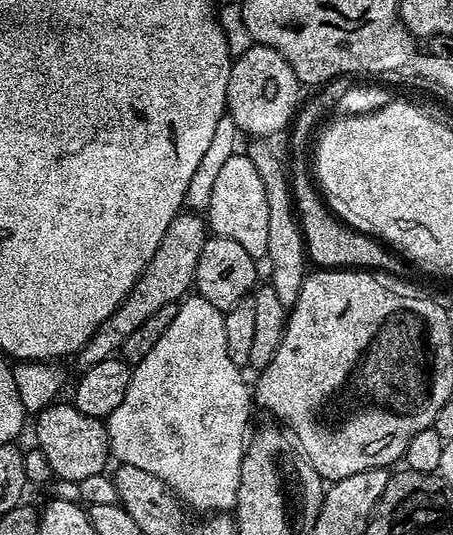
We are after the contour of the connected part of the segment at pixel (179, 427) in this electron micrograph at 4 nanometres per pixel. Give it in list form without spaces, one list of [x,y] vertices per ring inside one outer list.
[[[189,294],[177,306],[174,321],[170,321],[170,325],[166,325],[166,333],[162,333],[162,337],[158,337],[158,341],[154,341],[150,353],[146,353],[146,357],[142,357],[142,361],[132,367],[130,389],[126,389],[126,397],[122,397],[122,405],[118,405],[118,409],[114,409],[114,413],[110,413],[106,420],[108,450],[115,458],[117,455],[120,463],[138,465],[138,469],[146,469],[146,473],[154,473],[154,477],[158,477],[163,483],[168,484],[173,495],[185,508],[193,507],[196,511],[204,511],[203,513],[228,513],[235,508],[238,501],[238,485],[242,473],[246,436],[249,434],[248,418],[251,417],[252,411],[254,412],[254,395],[250,390],[250,383],[244,380],[245,372],[241,367],[234,365],[234,361],[230,361],[230,353],[226,349],[224,316],[225,312],[214,309],[214,305],[210,305],[210,301],[206,301],[201,295]]]

